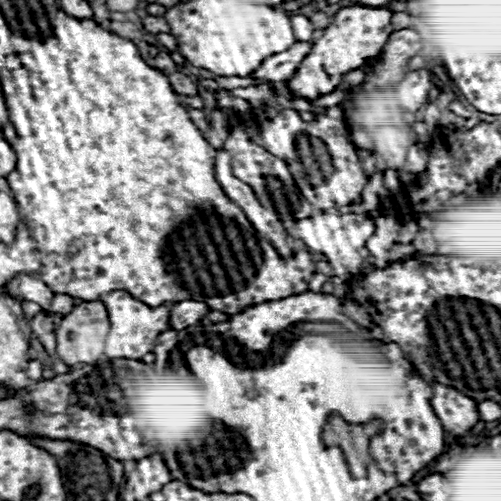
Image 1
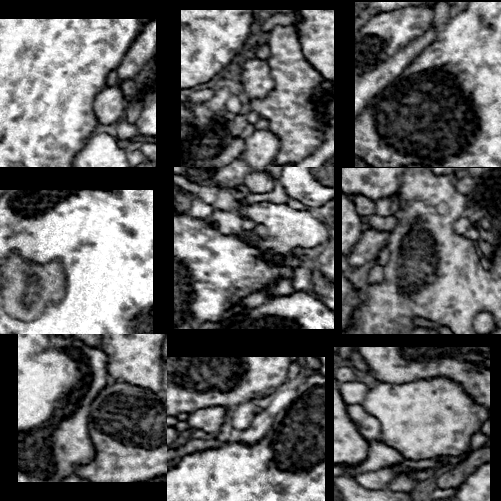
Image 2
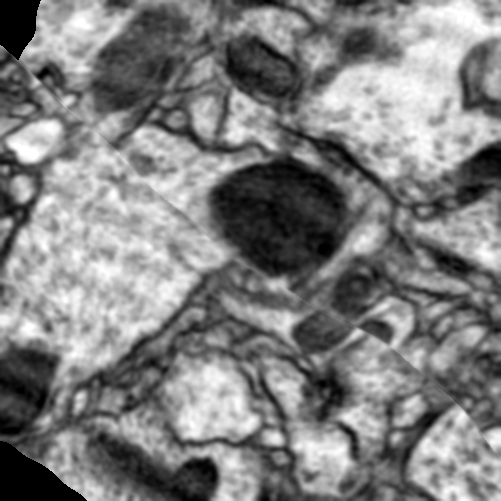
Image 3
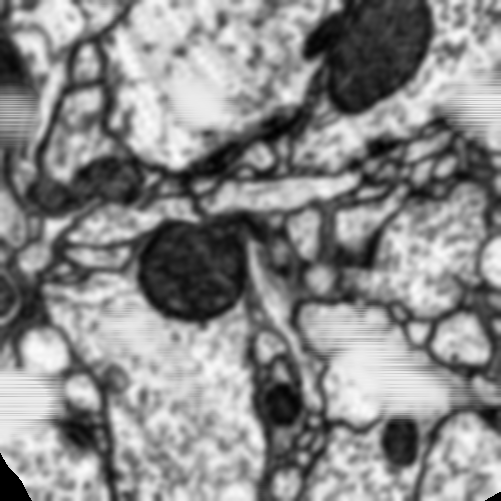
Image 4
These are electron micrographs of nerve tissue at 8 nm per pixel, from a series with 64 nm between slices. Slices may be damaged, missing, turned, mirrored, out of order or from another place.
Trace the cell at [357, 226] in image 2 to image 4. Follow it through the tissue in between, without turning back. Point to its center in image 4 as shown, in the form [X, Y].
[112, 258]

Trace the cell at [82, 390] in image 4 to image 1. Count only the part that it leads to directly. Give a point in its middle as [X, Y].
[0, 157]

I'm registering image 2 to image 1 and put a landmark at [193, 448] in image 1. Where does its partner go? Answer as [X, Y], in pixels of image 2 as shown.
[48, 458]

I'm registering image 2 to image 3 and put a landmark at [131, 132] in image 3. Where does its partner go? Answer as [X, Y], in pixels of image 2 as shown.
[394, 188]

